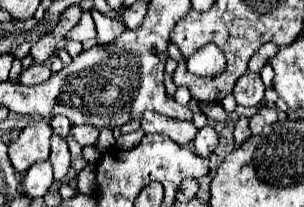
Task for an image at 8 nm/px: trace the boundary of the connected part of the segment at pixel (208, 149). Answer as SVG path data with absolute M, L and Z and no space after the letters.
M205 126L197 132L197 136L193 140L193 146L195 146L195 152L199 156L209 156L217 148L217 142L219 142L217 132L211 126Z

